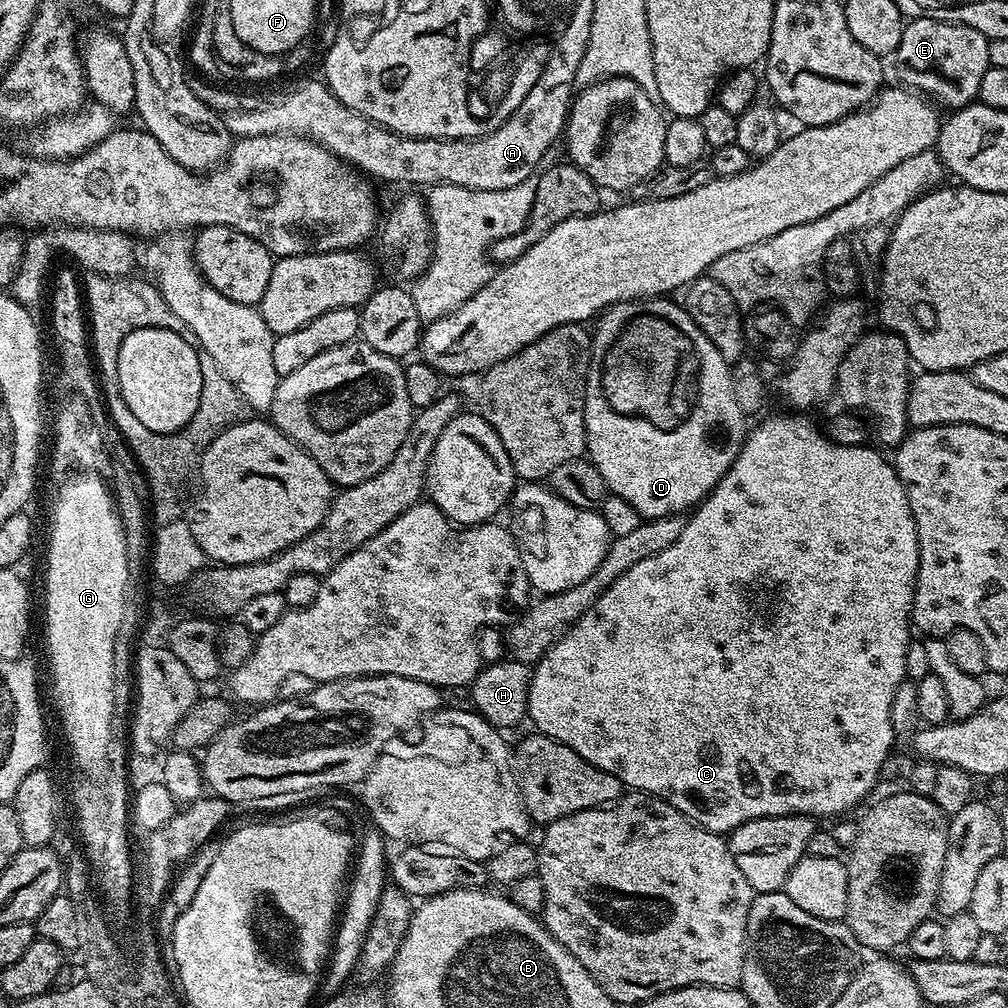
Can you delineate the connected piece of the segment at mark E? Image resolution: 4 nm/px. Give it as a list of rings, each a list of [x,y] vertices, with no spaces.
[[[921,16],[909,19],[902,30],[902,42],[898,42],[894,53],[899,83],[931,98],[937,105],[945,104],[948,110],[963,108],[978,97],[982,74],[990,66],[989,43],[987,36],[965,24]]]

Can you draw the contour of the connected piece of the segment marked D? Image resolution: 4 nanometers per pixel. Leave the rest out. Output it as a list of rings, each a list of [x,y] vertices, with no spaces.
[[[672,298],[613,304],[595,324],[584,399],[587,459],[598,466],[609,493],[626,498],[643,519],[695,509],[730,470],[744,445],[746,418],[734,399],[729,361],[714,350],[714,342],[698,330],[694,318]]]

